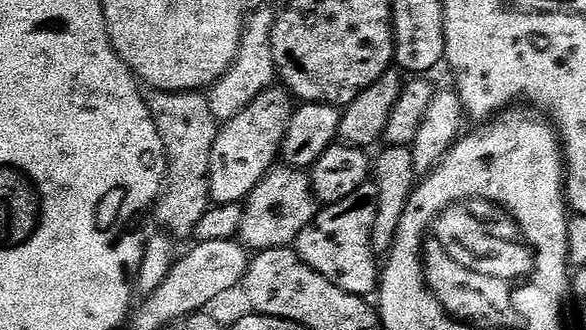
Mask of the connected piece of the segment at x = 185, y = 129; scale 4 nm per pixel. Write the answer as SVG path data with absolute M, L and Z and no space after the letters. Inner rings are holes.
M161 91L149 99L151 116L167 154L165 186L153 207L164 232L190 236L197 221L212 206L209 161L213 157L213 141L217 141L220 120L215 118L211 99L198 91Z

